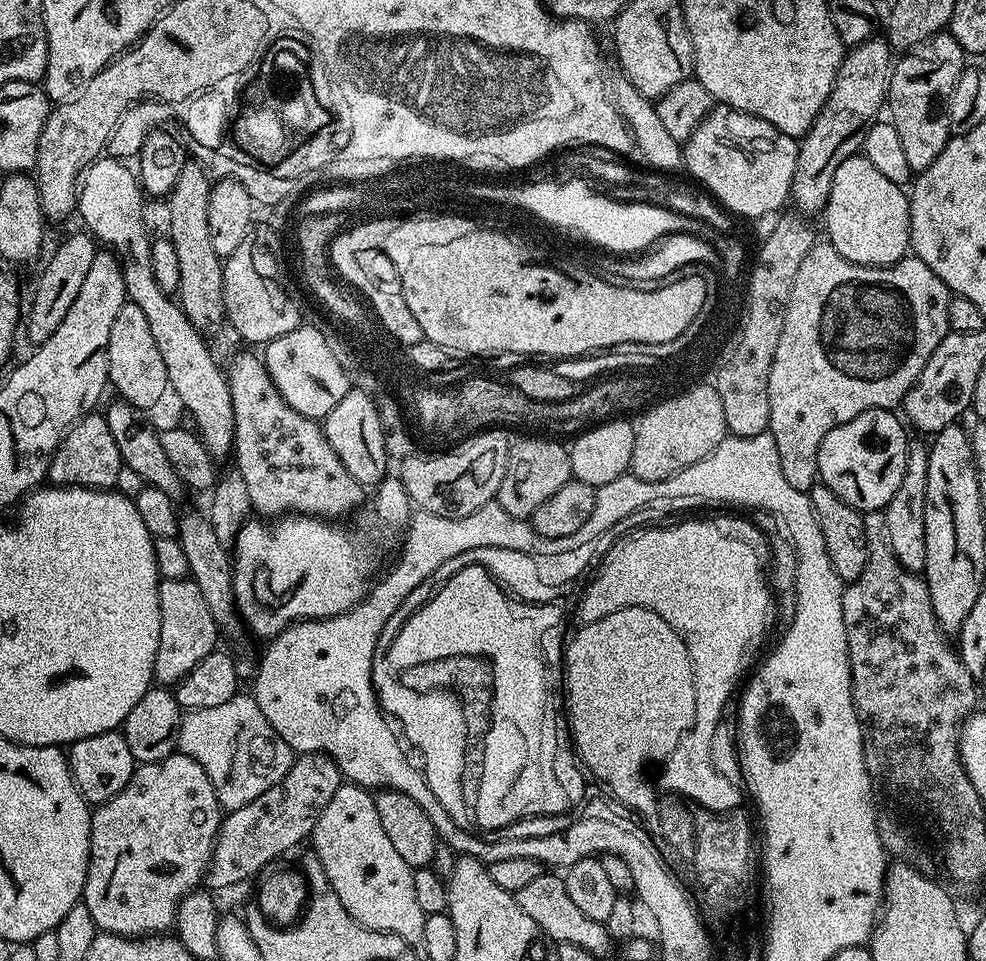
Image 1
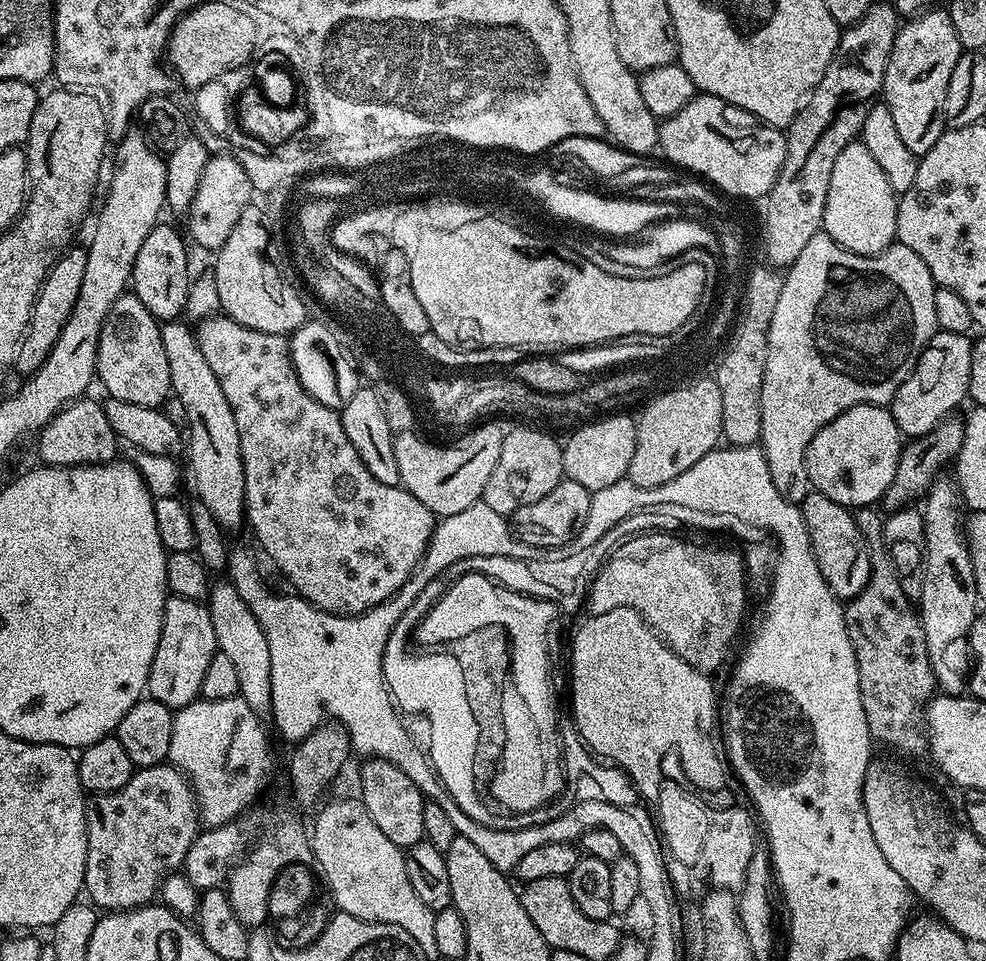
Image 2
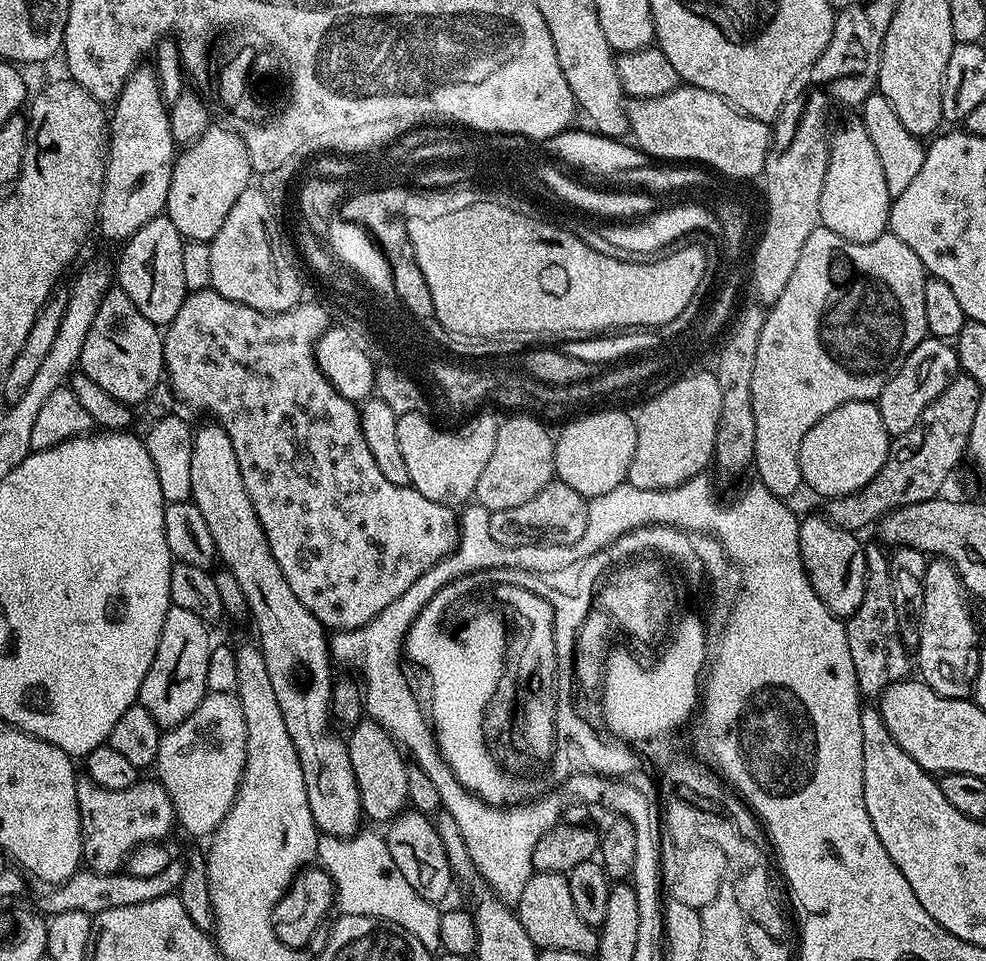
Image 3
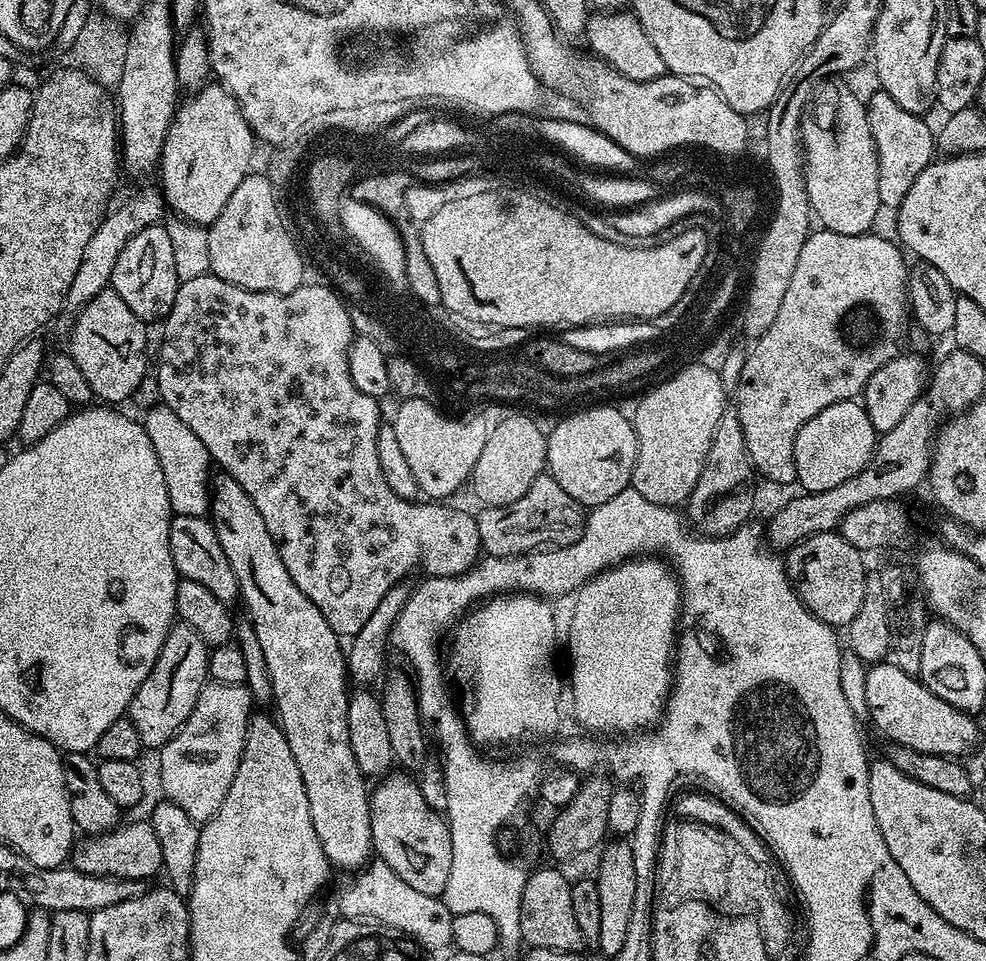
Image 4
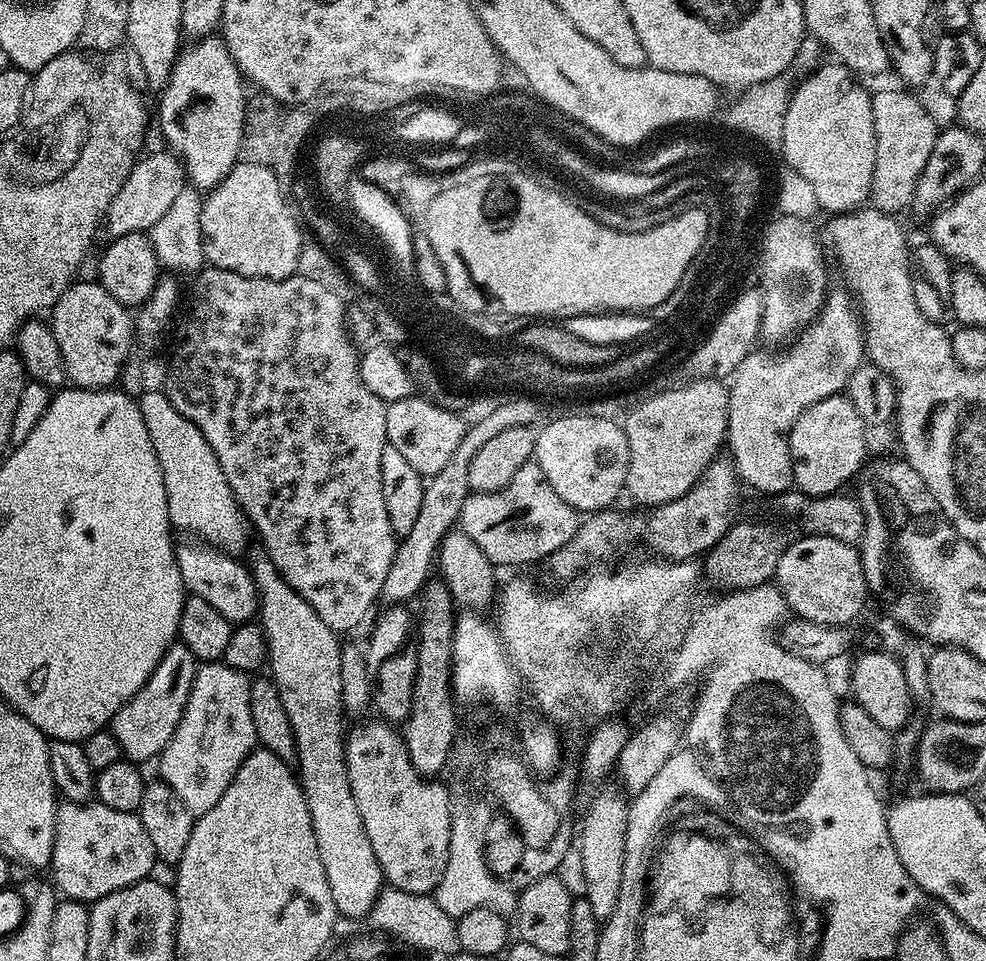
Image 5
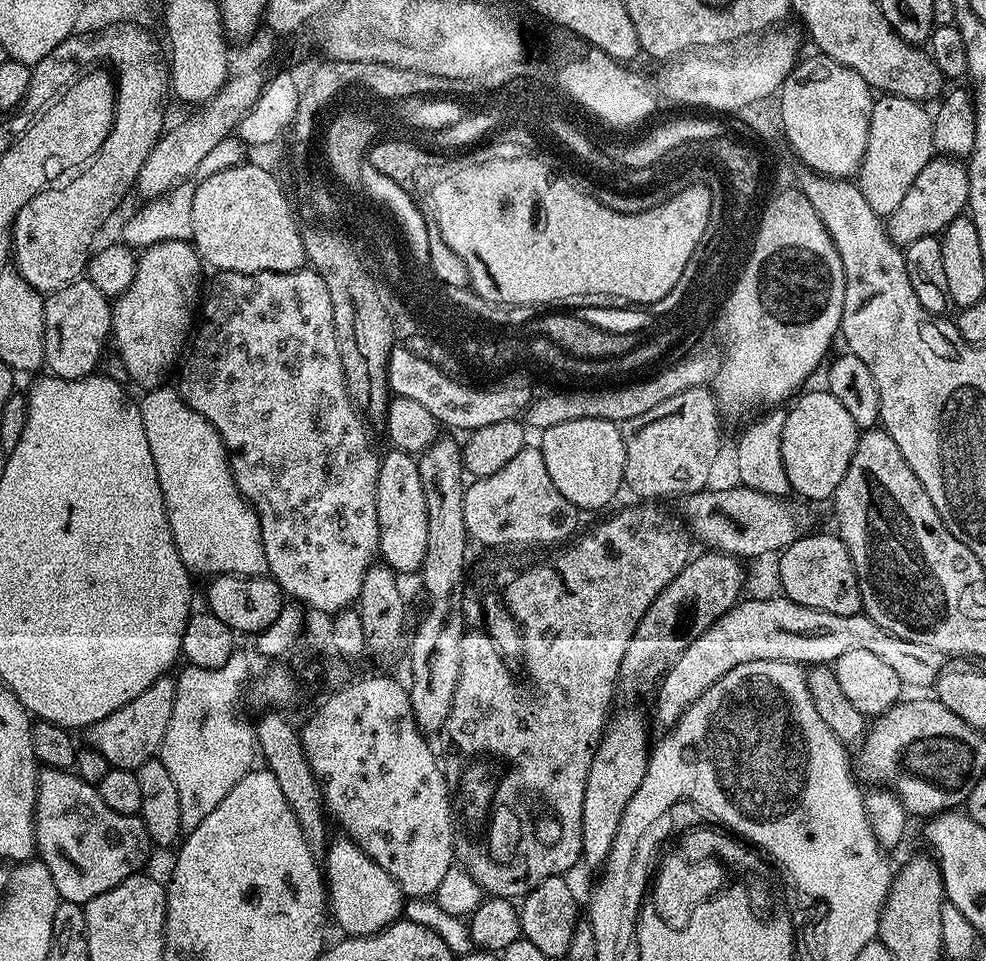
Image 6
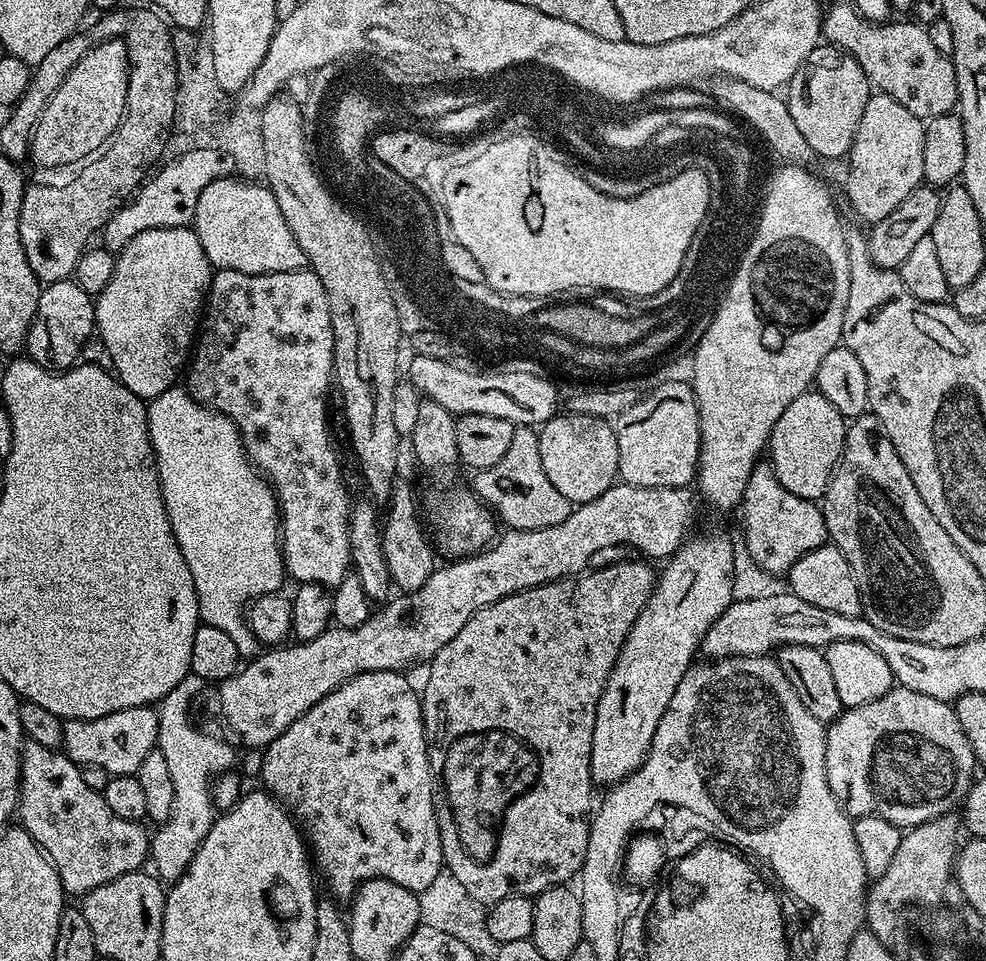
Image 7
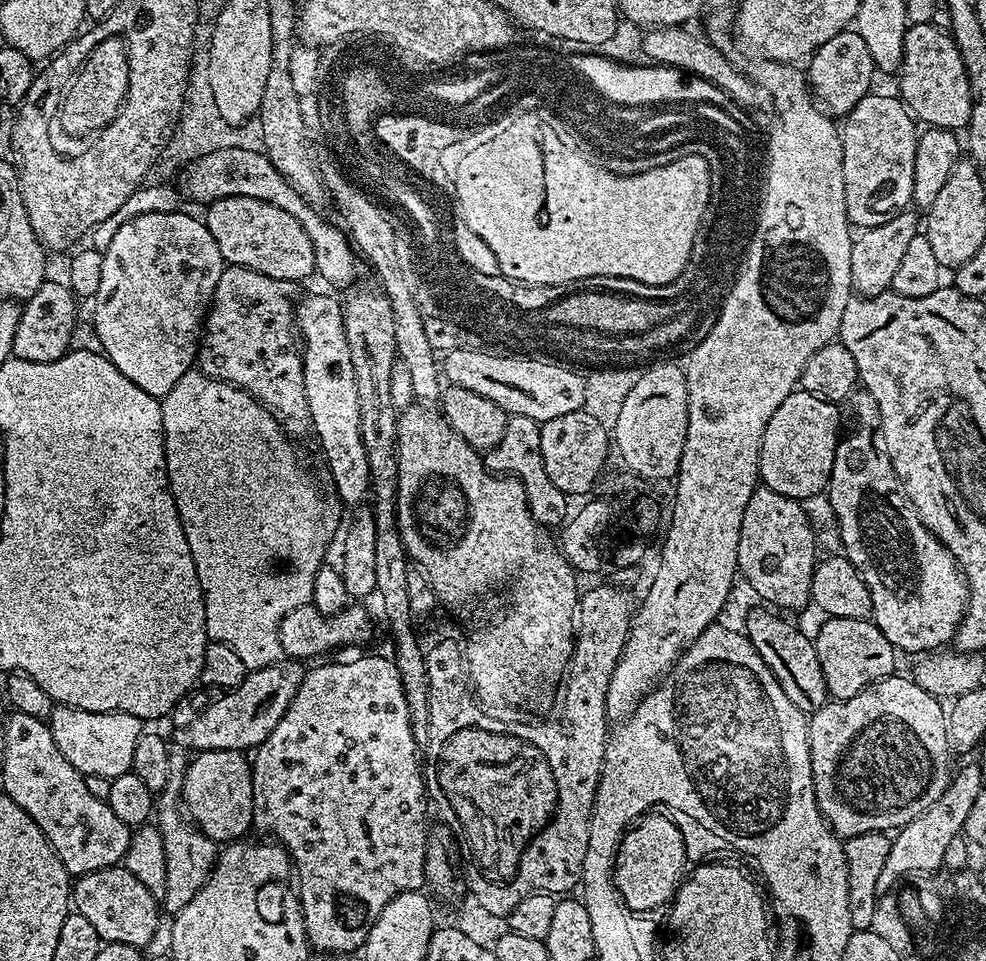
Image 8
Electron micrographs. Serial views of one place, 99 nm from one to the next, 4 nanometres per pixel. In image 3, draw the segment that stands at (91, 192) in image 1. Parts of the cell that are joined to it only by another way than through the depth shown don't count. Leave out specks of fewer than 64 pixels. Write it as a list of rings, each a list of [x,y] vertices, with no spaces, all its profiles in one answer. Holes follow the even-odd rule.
[[[207,423],[200,429],[197,427],[192,438],[192,458],[186,469],[188,484],[192,487],[190,499],[198,506],[206,522],[206,530],[210,530],[210,538],[214,538],[219,563],[228,568],[234,578],[238,578],[238,586],[242,586],[242,594],[246,594],[246,602],[252,611],[251,619],[256,620],[256,632],[260,635],[258,643],[264,651],[266,670],[270,670],[270,682],[274,685],[278,706],[282,706],[286,730],[294,742],[294,750],[298,750],[298,762],[302,766],[306,782],[306,798],[310,802],[310,814],[317,829],[325,836],[355,836],[362,828],[360,795],[358,782],[354,778],[354,766],[350,766],[345,737],[339,736],[332,729],[334,661],[330,655],[329,633],[318,622],[318,618],[314,618],[314,614],[310,614],[310,610],[306,610],[306,606],[302,606],[302,602],[294,598],[294,590],[290,590],[290,582],[286,582],[282,566],[278,566],[278,562],[274,562],[274,554],[270,554],[270,542],[266,542],[266,534],[262,530],[262,522],[258,522],[254,502],[250,502],[250,494],[246,494],[246,482],[242,482],[242,470],[238,470],[238,454],[234,454],[230,434],[226,434],[220,424]]]

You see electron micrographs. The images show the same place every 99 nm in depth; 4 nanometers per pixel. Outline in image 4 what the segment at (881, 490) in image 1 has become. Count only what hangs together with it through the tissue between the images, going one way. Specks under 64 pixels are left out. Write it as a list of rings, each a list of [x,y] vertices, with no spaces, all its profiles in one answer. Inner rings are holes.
[[[839,400],[834,406],[826,406],[798,430],[798,438],[794,442],[794,466],[796,467],[796,480],[801,484],[804,492],[821,492],[830,490],[846,482],[846,478],[854,478],[858,470],[862,470],[870,462],[873,452],[876,451],[878,433],[866,414],[863,403],[856,400]]]

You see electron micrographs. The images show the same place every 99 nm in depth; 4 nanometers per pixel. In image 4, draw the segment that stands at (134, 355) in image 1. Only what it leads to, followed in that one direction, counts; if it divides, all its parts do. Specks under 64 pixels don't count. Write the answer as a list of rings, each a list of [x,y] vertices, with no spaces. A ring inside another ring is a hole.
[[[111,290],[98,293],[89,304],[80,309],[75,320],[76,325],[72,328],[72,337],[68,340],[66,351],[74,358],[74,362],[78,362],[78,370],[82,370],[86,382],[90,382],[93,397],[100,399],[101,396],[104,399],[101,401],[108,406],[120,406],[123,400],[124,403],[131,401],[138,382],[142,382],[150,368],[150,360],[144,357],[144,351],[148,348],[145,321],[139,320],[134,310],[130,310],[130,306],[126,306],[126,302],[122,302],[122,298],[118,298],[118,294]]]

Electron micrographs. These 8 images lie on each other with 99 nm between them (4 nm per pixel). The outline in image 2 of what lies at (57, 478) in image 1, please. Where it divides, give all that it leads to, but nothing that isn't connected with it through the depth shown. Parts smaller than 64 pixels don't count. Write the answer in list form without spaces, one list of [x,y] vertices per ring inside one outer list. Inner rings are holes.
[[[81,398],[67,404],[38,433],[35,443],[37,442],[36,452],[40,455],[41,465],[49,468],[73,468],[83,464],[107,464],[117,459],[118,438],[114,434],[114,426],[110,426],[110,418],[106,418],[104,405],[99,399],[88,399]]]

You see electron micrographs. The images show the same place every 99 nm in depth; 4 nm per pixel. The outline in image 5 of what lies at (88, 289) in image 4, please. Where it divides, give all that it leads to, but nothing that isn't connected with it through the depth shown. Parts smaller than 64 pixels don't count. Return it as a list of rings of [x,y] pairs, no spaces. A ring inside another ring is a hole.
[[[163,151],[152,152],[149,156],[141,155],[130,170],[126,182],[122,182],[122,190],[114,194],[114,202],[110,202],[110,228],[107,230],[109,237],[115,238],[135,232],[147,233],[173,205],[179,192],[186,188],[184,165],[171,151]]]

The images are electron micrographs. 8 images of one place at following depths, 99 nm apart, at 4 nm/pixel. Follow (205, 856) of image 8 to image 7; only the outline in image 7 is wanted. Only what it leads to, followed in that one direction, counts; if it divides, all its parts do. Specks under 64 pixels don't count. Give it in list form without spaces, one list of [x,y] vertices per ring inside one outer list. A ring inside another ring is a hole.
[[[189,674],[166,694],[164,699],[158,704],[158,738],[156,739],[160,753],[166,757],[166,763],[170,770],[170,779],[174,785],[174,810],[164,819],[163,824],[159,825],[150,836],[150,864],[154,869],[155,875],[164,882],[175,882],[183,872],[190,866],[198,846],[210,834],[210,826],[215,822],[218,815],[212,799],[212,785],[214,778],[222,772],[227,772],[233,767],[232,763],[236,760],[236,752],[224,740],[219,740],[216,736],[211,736],[208,732],[203,732],[200,728],[192,725],[192,716],[188,711],[192,708],[192,699],[199,694],[202,682]]]

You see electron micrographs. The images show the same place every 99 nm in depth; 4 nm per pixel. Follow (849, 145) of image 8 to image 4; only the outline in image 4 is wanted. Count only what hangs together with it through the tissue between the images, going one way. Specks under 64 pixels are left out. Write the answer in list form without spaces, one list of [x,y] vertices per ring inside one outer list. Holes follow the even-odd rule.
[[[876,90],[872,97],[867,97],[866,107],[878,154],[878,198],[885,209],[895,210],[899,208],[902,198],[906,198],[910,186],[914,186],[918,174],[922,174],[922,170],[932,163],[938,140],[934,128],[924,121],[927,119],[923,115],[904,110],[883,90]]]

